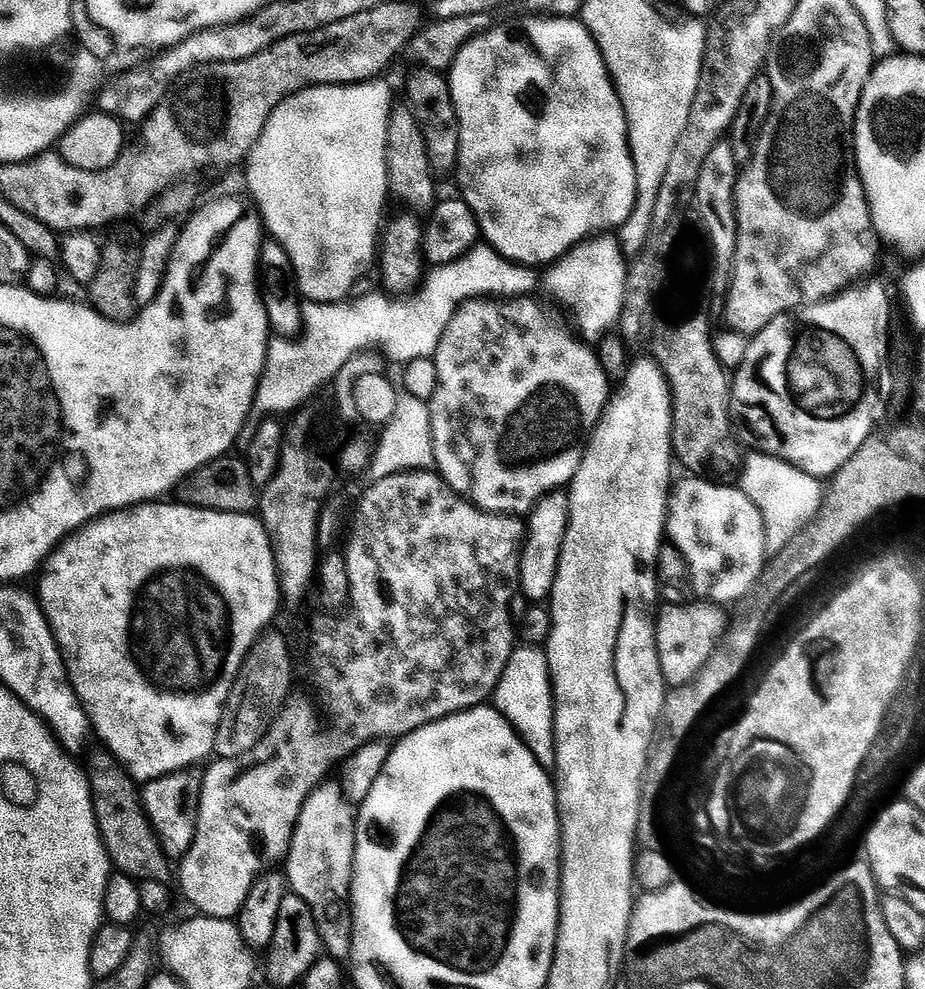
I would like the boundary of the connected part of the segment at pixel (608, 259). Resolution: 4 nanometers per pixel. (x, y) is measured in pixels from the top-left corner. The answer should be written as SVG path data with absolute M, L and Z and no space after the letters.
M600 234L585 240L583 244L575 245L559 263L547 269L549 290L562 303L568 304L577 326L580 327L579 335L585 341L599 342L619 321L629 265L617 237Z

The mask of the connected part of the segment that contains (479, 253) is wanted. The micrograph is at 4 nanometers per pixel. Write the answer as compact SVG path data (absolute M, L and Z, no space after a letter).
M480 242L469 249L464 256L449 264L431 269L434 282L438 286L426 286L420 302L410 302L406 298L406 308L402 310L402 298L396 298L394 316L380 318L374 334L360 334L352 340L340 342L340 336L324 336L324 322L329 314L327 304L309 303L303 309L303 333L295 339L284 337L269 339L268 357L264 363L264 374L258 390L254 394L254 412L260 418L280 418L283 412L295 413L323 384L331 385L342 366L359 352L377 351L385 359L403 366L412 360L427 360L435 357L438 342L450 318L468 300L477 298L524 298L536 284L536 276L531 267L511 263L499 256L487 244Z

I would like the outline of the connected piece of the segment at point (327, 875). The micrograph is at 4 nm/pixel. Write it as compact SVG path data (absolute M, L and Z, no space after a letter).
M328 778L321 782L308 795L308 800L300 812L301 821L313 820L308 832L316 836L320 844L311 844L304 840L293 843L288 849L286 865L286 884L291 895L297 896L310 908L316 920L317 930L321 934L323 951L337 962L348 962L352 959L352 867L356 861L356 845L328 844L332 836L355 837L358 812L344 792Z

